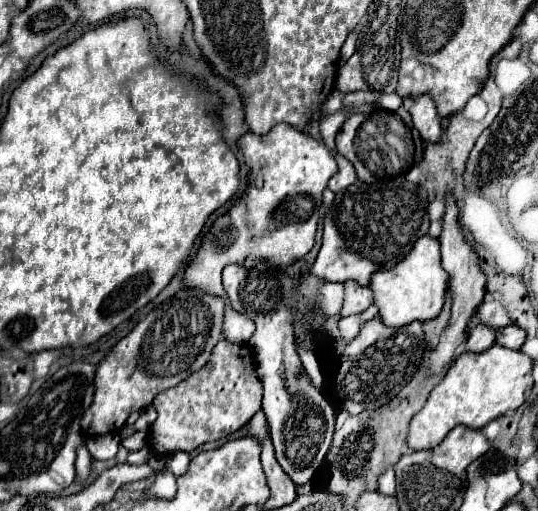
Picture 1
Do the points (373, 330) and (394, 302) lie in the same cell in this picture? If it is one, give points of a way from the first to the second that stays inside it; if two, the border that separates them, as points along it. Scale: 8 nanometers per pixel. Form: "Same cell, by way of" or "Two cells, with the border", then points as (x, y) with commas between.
Two cells, with the border (379, 315), (387, 326), (392, 327), (406, 326), (414, 321), (421, 321), (423, 323)

